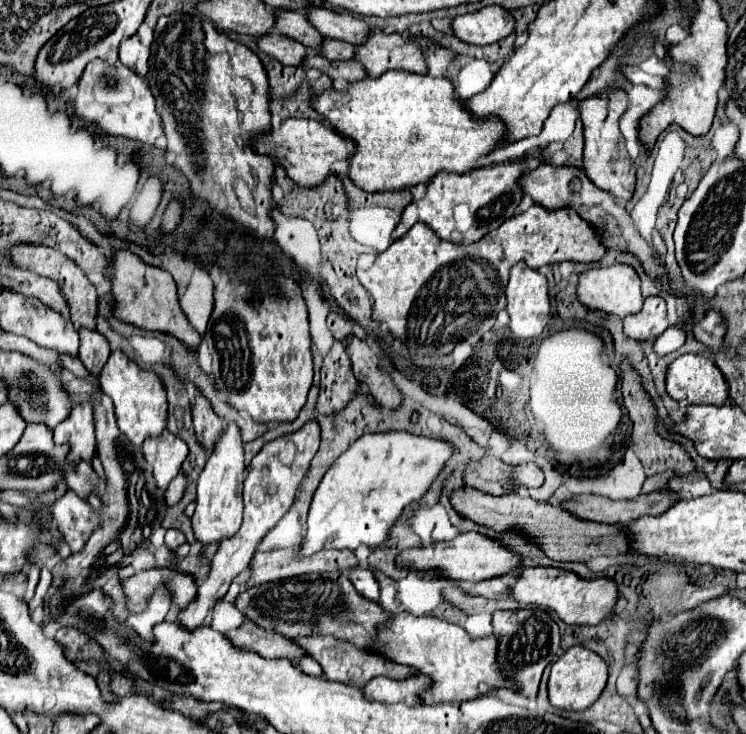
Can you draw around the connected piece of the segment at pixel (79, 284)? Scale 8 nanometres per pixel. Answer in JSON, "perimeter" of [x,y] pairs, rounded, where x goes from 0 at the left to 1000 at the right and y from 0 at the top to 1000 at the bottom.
{"perimeter":[[[23,334],[15,339],[15,353],[23,364],[28,366],[39,366],[50,375],[58,375],[58,377],[66,377],[71,380],[76,388],[79,388],[79,396],[84,399],[84,407],[90,410],[92,416],[92,424],[95,424],[95,437],[101,443],[101,448],[106,446],[117,446],[117,448],[127,448],[127,435],[130,435],[130,399],[127,399],[127,391],[122,388],[122,383],[114,377],[114,372],[92,353],[87,350],[82,342],[76,339],[68,339],[68,337],[44,337],[44,334]]]}

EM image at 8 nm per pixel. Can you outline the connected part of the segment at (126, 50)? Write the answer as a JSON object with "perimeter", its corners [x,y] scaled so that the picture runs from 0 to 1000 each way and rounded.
{"perimeter":[[[178,48],[173,53],[168,53],[168,59],[162,59],[160,64],[160,83],[165,89],[170,89],[173,94],[178,94],[186,102],[194,102],[200,97],[200,64],[189,61],[186,50]]]}

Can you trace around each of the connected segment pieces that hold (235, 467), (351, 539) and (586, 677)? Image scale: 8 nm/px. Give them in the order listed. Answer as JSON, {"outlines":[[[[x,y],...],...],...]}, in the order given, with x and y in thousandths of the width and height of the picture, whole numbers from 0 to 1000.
{"outlines":[[[[310,576],[296,598],[288,606],[288,614],[280,620],[277,634],[264,655],[264,693],[259,702],[259,726],[261,734],[272,743],[269,759],[280,759],[286,748],[283,743],[296,743],[299,734],[315,729],[326,704],[326,683],[323,663],[328,655],[328,631],[326,631],[326,601],[315,576]]],[[[538,587],[487,593],[436,644],[420,674],[412,723],[395,759],[414,759],[430,748],[476,751],[481,743],[511,743],[540,693],[570,674],[602,620],[602,606],[588,598]]],[[[773,879],[763,881],[739,909],[736,955],[739,960],[757,966],[757,969],[782,969],[803,952],[811,936],[811,928],[814,928],[814,906],[800,890],[784,881],[773,881]]]]}

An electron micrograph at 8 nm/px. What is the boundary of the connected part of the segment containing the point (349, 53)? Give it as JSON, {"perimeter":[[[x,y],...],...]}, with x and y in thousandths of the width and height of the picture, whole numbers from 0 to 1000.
{"perimeter":[[[452,53],[433,56],[433,75],[444,83],[468,83],[476,78],[476,61]]]}

